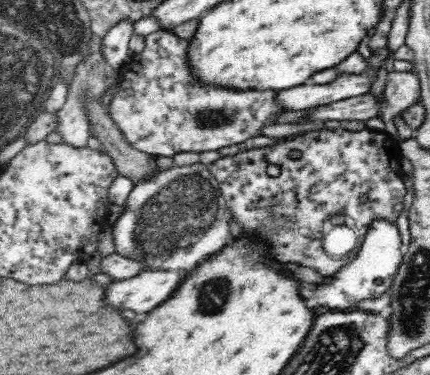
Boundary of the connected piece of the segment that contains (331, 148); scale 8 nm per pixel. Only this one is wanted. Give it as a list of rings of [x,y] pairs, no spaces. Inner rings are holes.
[[[344,126],[336,131],[310,131],[304,135],[282,142],[279,146],[261,148],[241,152],[233,157],[220,158],[214,164],[208,165],[208,169],[218,179],[220,190],[228,205],[227,212],[231,210],[243,226],[243,232],[254,237],[260,237],[262,241],[268,241],[272,247],[274,259],[282,263],[294,263],[302,267],[310,267],[320,272],[322,276],[336,276],[346,264],[352,260],[332,260],[322,247],[322,234],[324,222],[330,216],[346,214],[350,218],[362,218],[362,220],[385,220],[396,226],[396,220],[400,218],[404,210],[404,194],[406,189],[402,179],[404,171],[400,168],[401,153],[399,144],[386,132],[346,131]],[[290,150],[300,150],[302,157],[299,161],[288,159]],[[279,164],[279,176],[268,175],[268,166]]]

